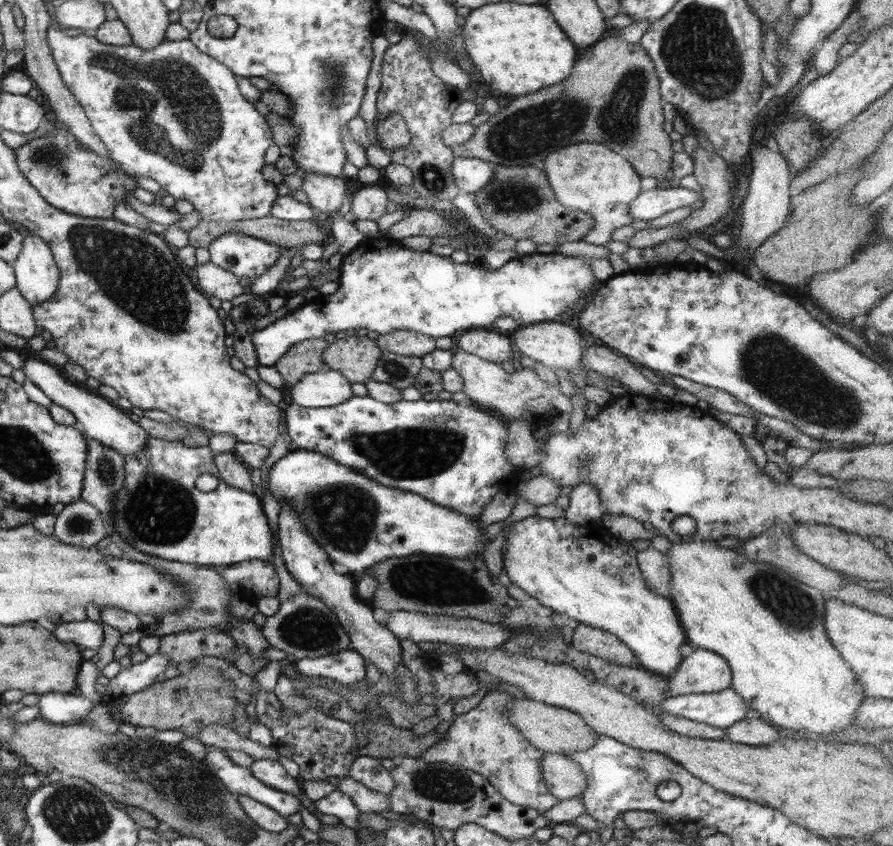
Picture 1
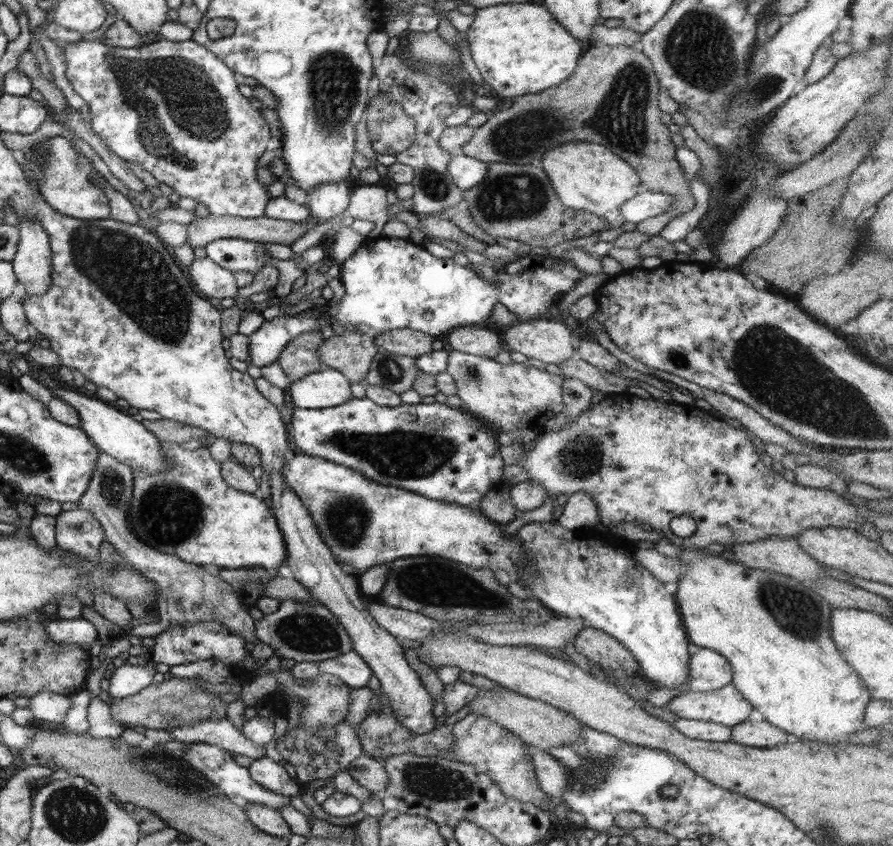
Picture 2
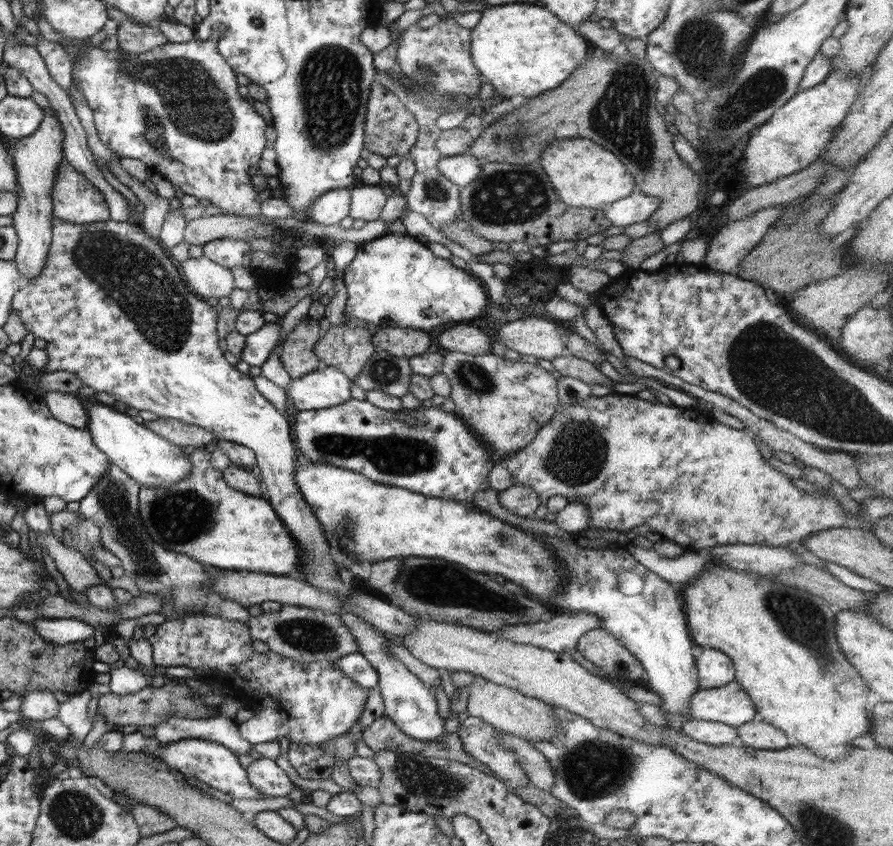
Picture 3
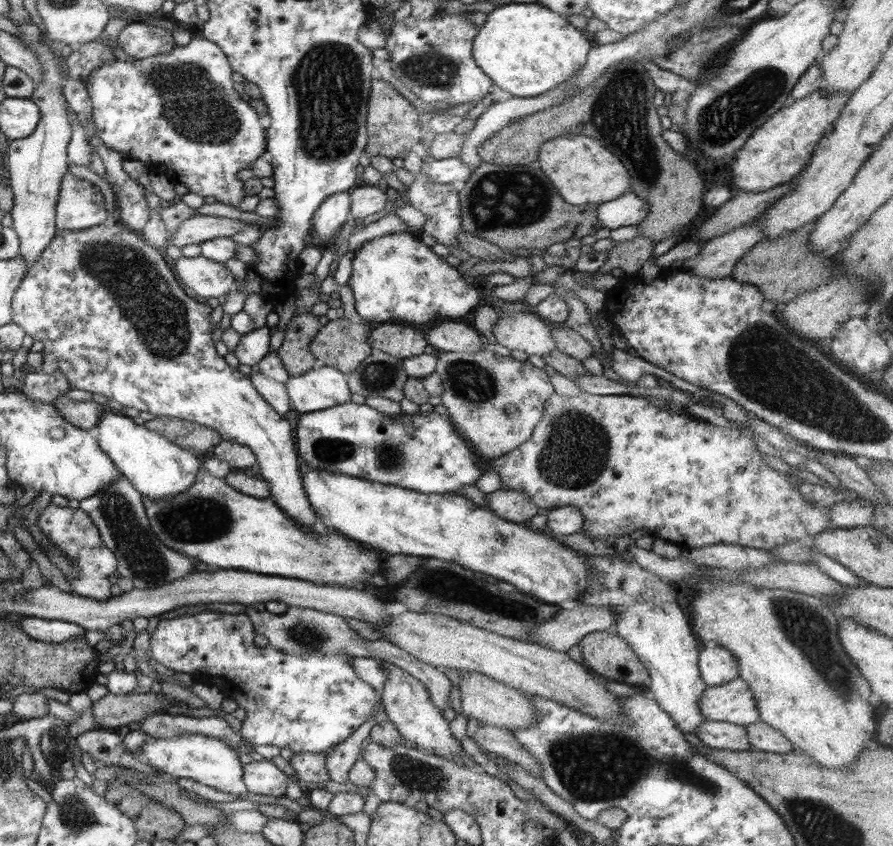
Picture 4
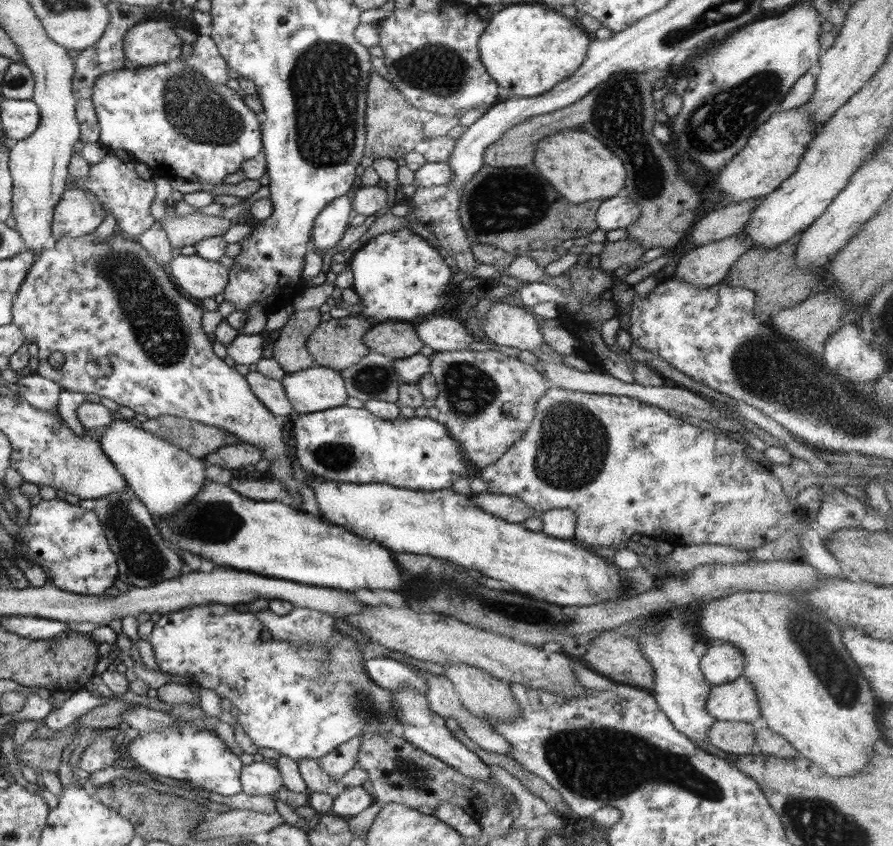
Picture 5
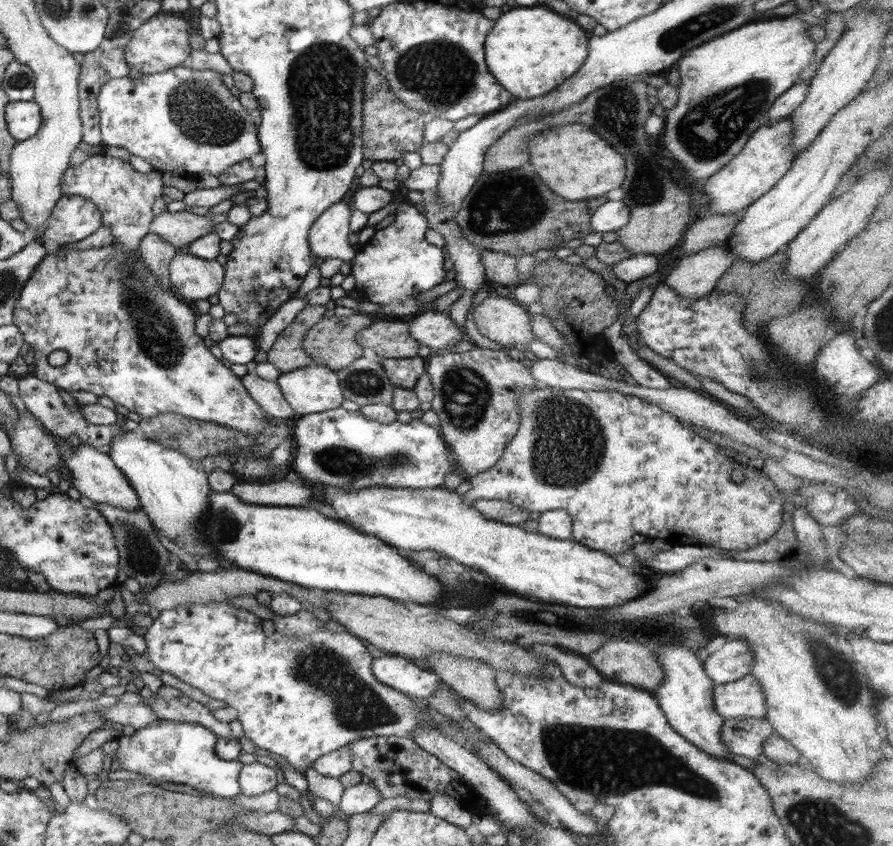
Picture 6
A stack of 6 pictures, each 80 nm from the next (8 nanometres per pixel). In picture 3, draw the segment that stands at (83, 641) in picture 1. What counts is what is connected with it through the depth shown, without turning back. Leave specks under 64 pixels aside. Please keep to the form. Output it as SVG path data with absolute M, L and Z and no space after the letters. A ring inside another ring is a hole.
M70 618L39 620L32 624L38 636L50 641L54 645L64 645L88 640L94 637L94 627L82 620L70 620Z

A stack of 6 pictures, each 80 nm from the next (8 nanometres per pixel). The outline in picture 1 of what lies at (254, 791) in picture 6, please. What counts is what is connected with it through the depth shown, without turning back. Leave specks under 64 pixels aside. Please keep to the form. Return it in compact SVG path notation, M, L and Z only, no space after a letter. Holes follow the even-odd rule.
M255 760L249 768L251 773L272 788L293 794L302 799L302 789L299 778L293 778L278 760Z

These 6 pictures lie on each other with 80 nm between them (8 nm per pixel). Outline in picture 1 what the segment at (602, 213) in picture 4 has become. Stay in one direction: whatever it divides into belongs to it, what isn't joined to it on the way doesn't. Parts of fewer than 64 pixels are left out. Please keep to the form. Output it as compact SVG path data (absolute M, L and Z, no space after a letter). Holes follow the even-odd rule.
M682 186L653 188L642 191L636 200L631 202L631 215L636 220L654 220L666 212L695 206L702 199L700 193Z

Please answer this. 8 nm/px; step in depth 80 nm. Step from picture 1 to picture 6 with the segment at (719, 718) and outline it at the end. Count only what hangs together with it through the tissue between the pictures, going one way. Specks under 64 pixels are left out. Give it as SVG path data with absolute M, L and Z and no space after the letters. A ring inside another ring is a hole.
M750 673L740 680L715 684L713 702L716 713L724 720L765 719L766 716L763 688Z

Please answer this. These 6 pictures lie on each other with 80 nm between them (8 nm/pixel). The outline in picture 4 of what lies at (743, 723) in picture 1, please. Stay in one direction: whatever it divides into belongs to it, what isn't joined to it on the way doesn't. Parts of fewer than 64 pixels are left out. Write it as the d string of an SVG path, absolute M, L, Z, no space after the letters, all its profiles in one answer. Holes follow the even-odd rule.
M764 722L750 724L745 728L749 743L756 750L786 754L794 750L793 744L775 728Z

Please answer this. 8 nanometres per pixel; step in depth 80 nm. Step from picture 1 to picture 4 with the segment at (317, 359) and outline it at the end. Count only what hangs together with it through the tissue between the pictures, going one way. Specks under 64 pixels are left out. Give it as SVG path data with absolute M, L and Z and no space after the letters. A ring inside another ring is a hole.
M308 310L300 315L294 313L287 324L286 335L277 354L290 377L300 376L319 365L317 358L310 352L310 343L321 327L318 319L319 316Z

